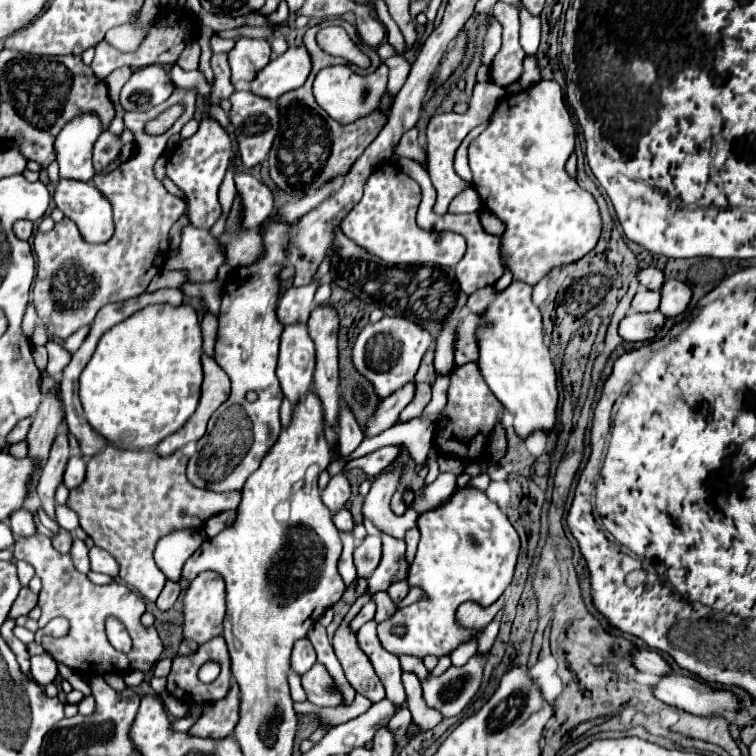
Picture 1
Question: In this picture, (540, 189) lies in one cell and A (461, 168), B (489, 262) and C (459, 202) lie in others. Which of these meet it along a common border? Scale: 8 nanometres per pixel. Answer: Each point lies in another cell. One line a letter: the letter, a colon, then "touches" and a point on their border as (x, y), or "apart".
A: touches (467, 149)
B: touches (499, 255)
C: touches (477, 193)

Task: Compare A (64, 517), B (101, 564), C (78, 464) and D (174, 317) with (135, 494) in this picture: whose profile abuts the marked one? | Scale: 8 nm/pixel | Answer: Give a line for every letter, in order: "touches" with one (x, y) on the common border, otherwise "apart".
A: touches (73, 512)
B: touches (112, 557)
C: touches (84, 477)
D: touches (129, 449)

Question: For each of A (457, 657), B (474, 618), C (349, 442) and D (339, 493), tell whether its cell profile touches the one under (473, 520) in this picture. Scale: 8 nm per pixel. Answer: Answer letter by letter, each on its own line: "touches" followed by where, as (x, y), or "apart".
A: touches (461, 645)
B: touches (479, 606)
C: apart
D: apart

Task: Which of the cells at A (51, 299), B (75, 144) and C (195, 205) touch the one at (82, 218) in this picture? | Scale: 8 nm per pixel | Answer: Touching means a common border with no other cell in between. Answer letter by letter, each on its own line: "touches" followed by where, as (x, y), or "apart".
A: touches (112, 219)
B: touches (74, 179)
C: apart

